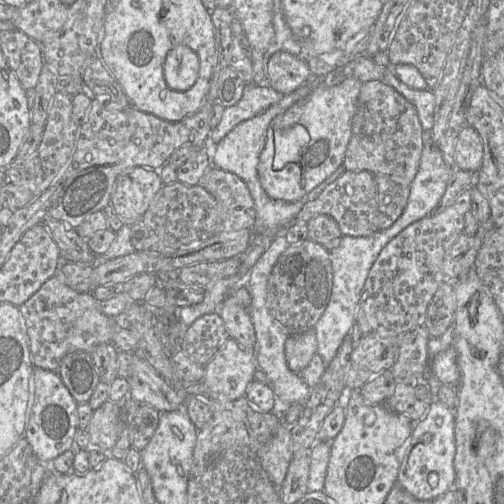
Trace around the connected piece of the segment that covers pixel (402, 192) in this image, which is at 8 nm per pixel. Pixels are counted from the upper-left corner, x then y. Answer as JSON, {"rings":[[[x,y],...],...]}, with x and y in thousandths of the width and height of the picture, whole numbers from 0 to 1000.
{"rings":[[[760,347],[742,353],[750,375],[748,454],[758,458],[798,427],[813,389],[813,369],[788,365]]]}

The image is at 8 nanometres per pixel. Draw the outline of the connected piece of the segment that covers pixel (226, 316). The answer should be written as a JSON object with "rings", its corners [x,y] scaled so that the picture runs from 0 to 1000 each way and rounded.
{"rings":[[[450,587],[431,619],[442,633],[456,671],[480,690],[504,698],[508,665],[492,613],[478,609],[464,591]]]}

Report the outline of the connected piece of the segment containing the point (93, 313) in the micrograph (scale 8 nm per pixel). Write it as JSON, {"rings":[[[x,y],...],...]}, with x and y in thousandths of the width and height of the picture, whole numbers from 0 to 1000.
{"rings":[[[107,546],[48,603],[38,607],[58,669],[58,690],[67,728],[113,736],[121,712],[133,700],[169,696],[179,702],[192,687],[220,681],[224,667],[240,649],[254,649],[244,641],[244,629],[218,631],[206,625],[196,613],[196,599],[200,597],[190,595],[183,581],[155,581],[129,563],[123,546]]]}

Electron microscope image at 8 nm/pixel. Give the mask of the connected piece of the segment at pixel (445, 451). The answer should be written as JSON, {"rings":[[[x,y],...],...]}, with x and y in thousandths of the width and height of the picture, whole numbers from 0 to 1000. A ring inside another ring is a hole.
{"rings":[[[861,794],[843,825],[819,845],[812,879],[794,899],[790,960],[817,986],[853,994],[879,982],[901,966],[905,938],[901,929],[903,883],[903,821],[877,798]],[[853,937],[869,942],[869,960],[855,966],[849,958]]]}

